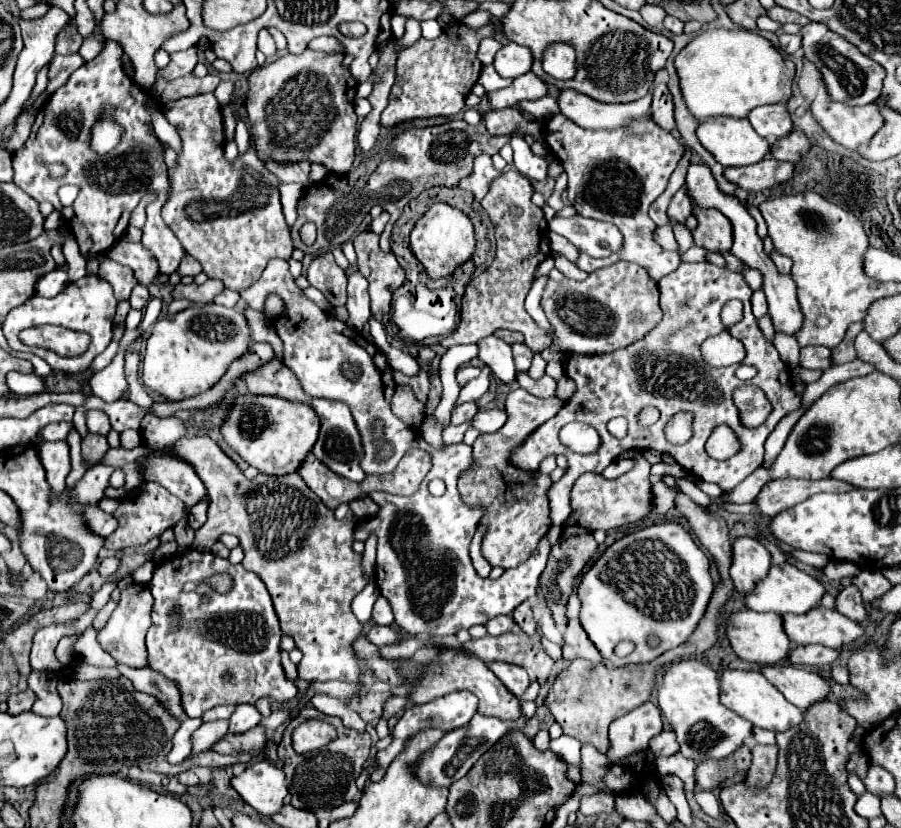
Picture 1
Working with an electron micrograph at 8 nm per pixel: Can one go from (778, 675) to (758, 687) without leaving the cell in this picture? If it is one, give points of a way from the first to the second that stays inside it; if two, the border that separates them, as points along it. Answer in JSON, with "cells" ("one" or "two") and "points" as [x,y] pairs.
{"cells":"two","points":[[757,669],[769,683],[772,683],[783,693],[784,698],[789,703],[802,709],[804,712]]}

